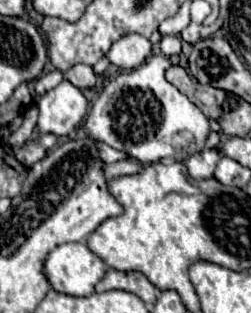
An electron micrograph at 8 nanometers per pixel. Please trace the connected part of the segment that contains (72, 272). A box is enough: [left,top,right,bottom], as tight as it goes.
[44,241,106,297]

